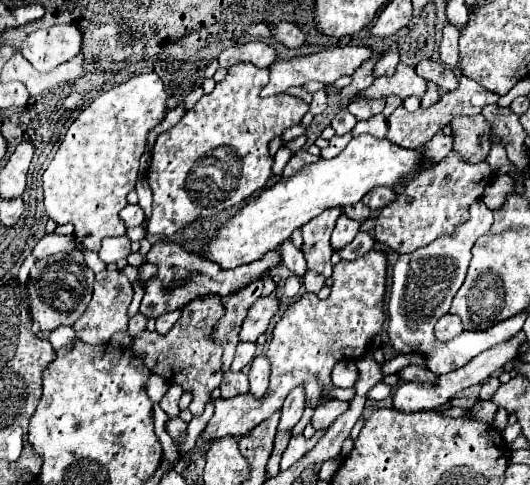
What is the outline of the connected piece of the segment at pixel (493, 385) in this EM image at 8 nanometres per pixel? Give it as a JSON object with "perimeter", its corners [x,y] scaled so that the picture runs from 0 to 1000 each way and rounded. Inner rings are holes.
{"perimeter":[[[938,775],[919,779],[919,784],[911,788],[908,808],[904,808],[904,825],[926,825],[926,816],[934,812],[934,804],[938,804],[942,796],[945,796],[945,788],[942,788],[942,779],[938,779]]]}

